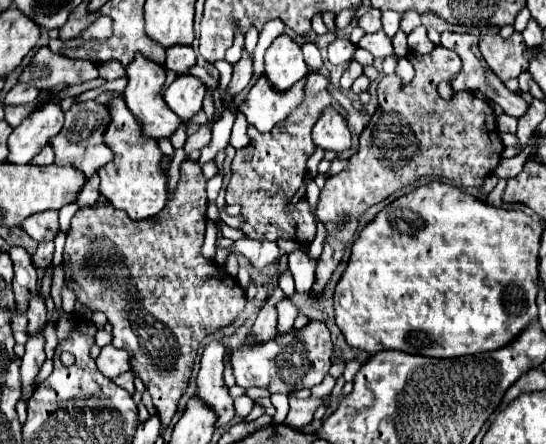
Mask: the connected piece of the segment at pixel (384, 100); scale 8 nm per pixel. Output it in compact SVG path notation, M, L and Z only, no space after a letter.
M438 45L428 55L420 55L420 53L410 51L408 61L416 69L414 79L404 85L398 75L386 75L378 83L378 107L372 115L368 127L360 135L358 151L348 159L348 165L342 173L326 179L326 185L320 193L318 217L326 225L328 237L326 237L326 245L324 245L324 251L320 255L320 263L316 269L316 283L314 283L316 293L320 293L324 289L332 271L340 263L344 247L348 243L346 237L352 239L356 225L358 225L358 217L370 205L386 199L388 195L392 195L398 189L410 189L412 191L412 189L416 189L424 183L430 183L430 181L452 183L456 187L480 187L482 177L490 175L500 161L500 153L502 153L504 145L502 145L500 135L496 131L492 107L486 101L470 95L468 91L457 92L450 99L444 99L438 93L438 63L460 63L460 57L456 53L444 49L442 45Z

